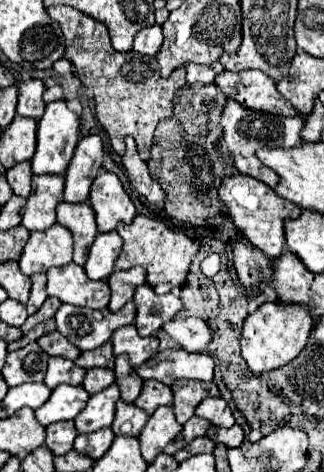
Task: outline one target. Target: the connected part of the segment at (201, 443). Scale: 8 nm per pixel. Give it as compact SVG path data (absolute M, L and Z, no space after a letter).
M198 437L198 439L194 439L194 441L186 447L186 451L188 451L190 455L198 455L198 453L212 453L214 447L216 447L216 443L210 441L208 437Z

